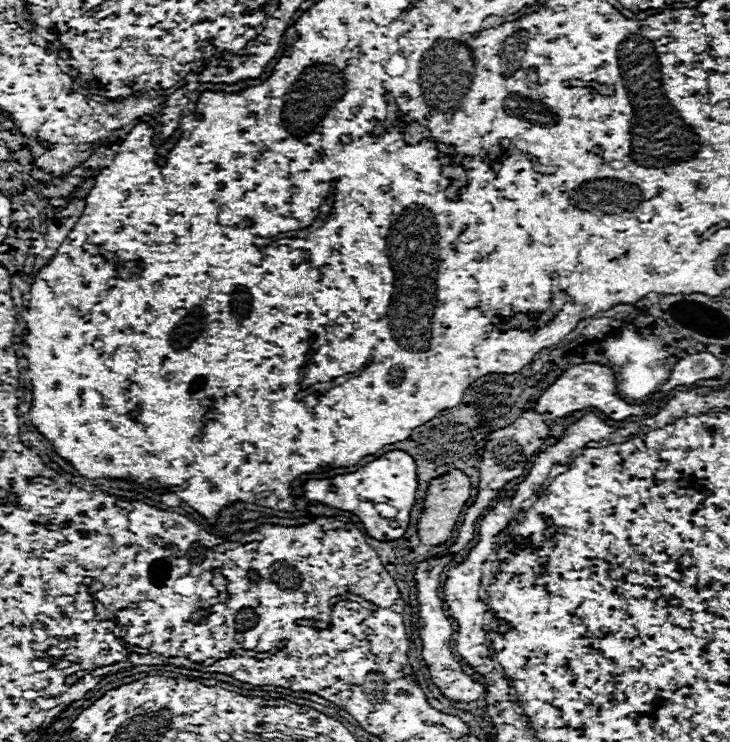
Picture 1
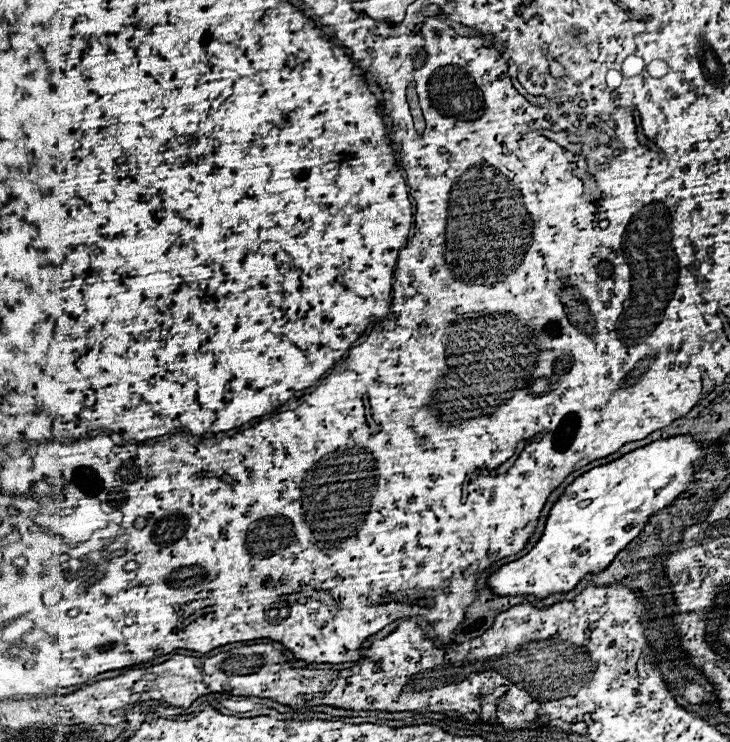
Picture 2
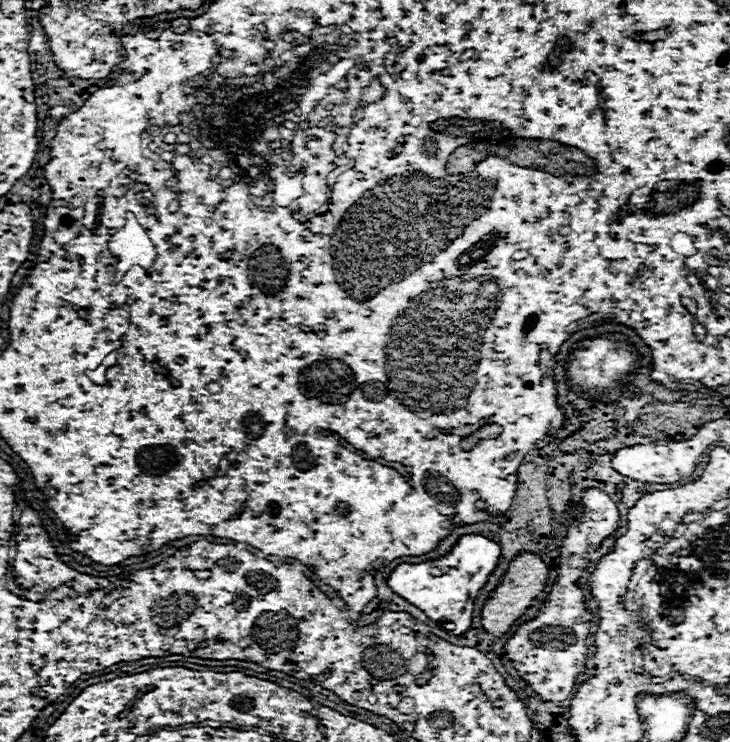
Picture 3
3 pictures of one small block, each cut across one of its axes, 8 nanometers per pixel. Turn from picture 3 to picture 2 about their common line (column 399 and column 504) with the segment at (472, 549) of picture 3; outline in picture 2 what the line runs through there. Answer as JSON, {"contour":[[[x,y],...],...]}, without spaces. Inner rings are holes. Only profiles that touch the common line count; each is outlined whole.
{"contour":[[[674,436],[666,440],[656,440],[644,448],[624,454],[622,458],[592,468],[590,472],[578,476],[562,494],[562,498],[552,506],[542,538],[536,546],[520,560],[504,564],[498,572],[488,578],[488,586],[494,594],[500,596],[518,596],[518,594],[534,594],[536,598],[546,598],[554,592],[570,592],[584,574],[600,572],[606,568],[614,556],[626,548],[648,524],[650,516],[668,508],[690,484],[694,484],[696,468],[706,460],[706,450],[694,436]]]}

